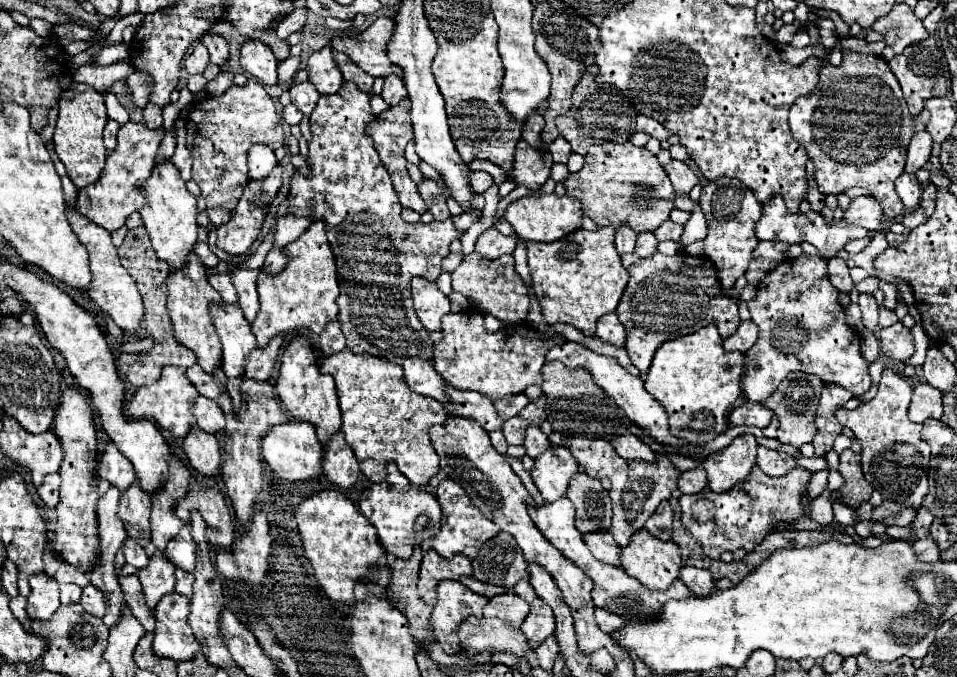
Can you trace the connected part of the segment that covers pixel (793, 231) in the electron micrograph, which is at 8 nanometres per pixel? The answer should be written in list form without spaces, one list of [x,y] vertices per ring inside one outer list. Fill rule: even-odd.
[[[774,195],[770,201],[764,203],[762,207],[762,217],[756,221],[754,225],[754,233],[760,241],[786,241],[786,243],[812,243],[820,253],[822,257],[830,259],[830,257],[836,257],[838,251],[844,249],[844,245],[850,241],[850,239],[860,239],[860,237],[868,237],[870,231],[860,227],[860,225],[850,225],[846,223],[844,219],[840,219],[840,223],[826,223],[824,217],[820,213],[814,213],[810,211],[808,215],[802,215],[802,213],[796,213],[792,215],[786,205],[784,205],[784,199],[780,195]]]

